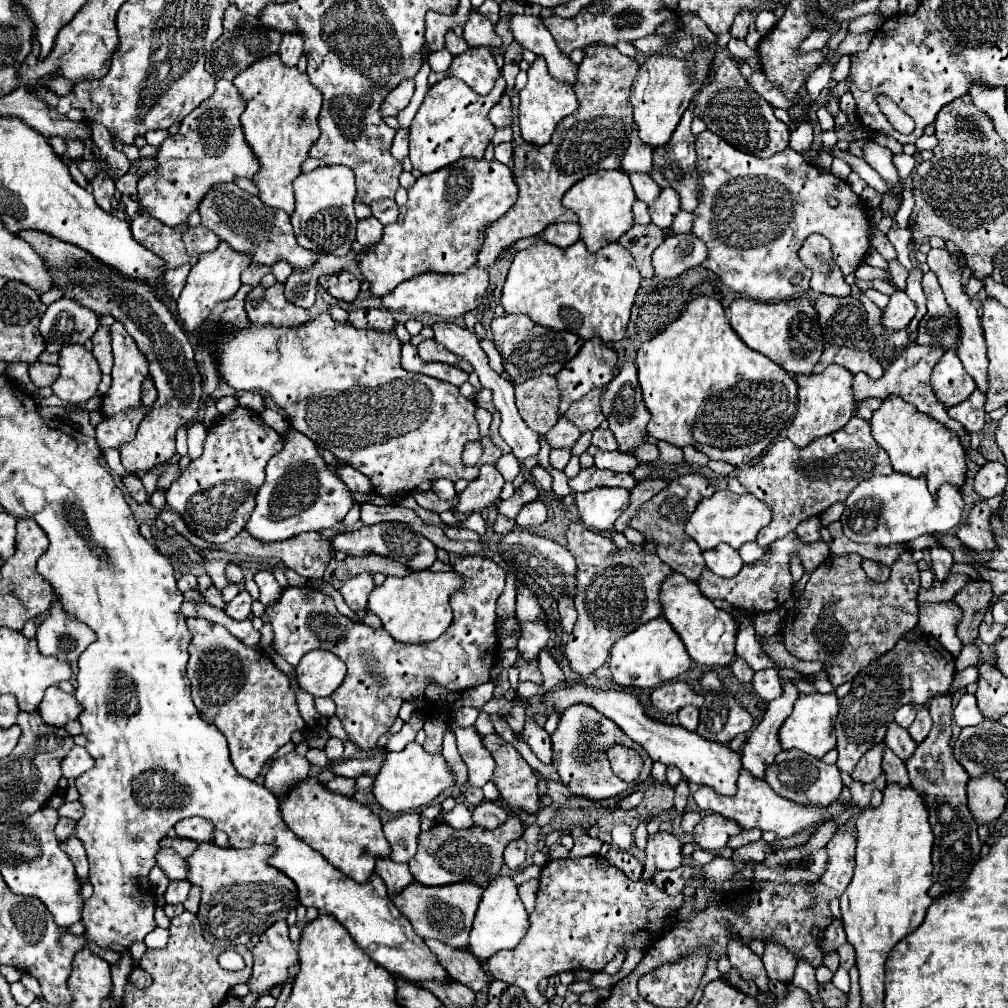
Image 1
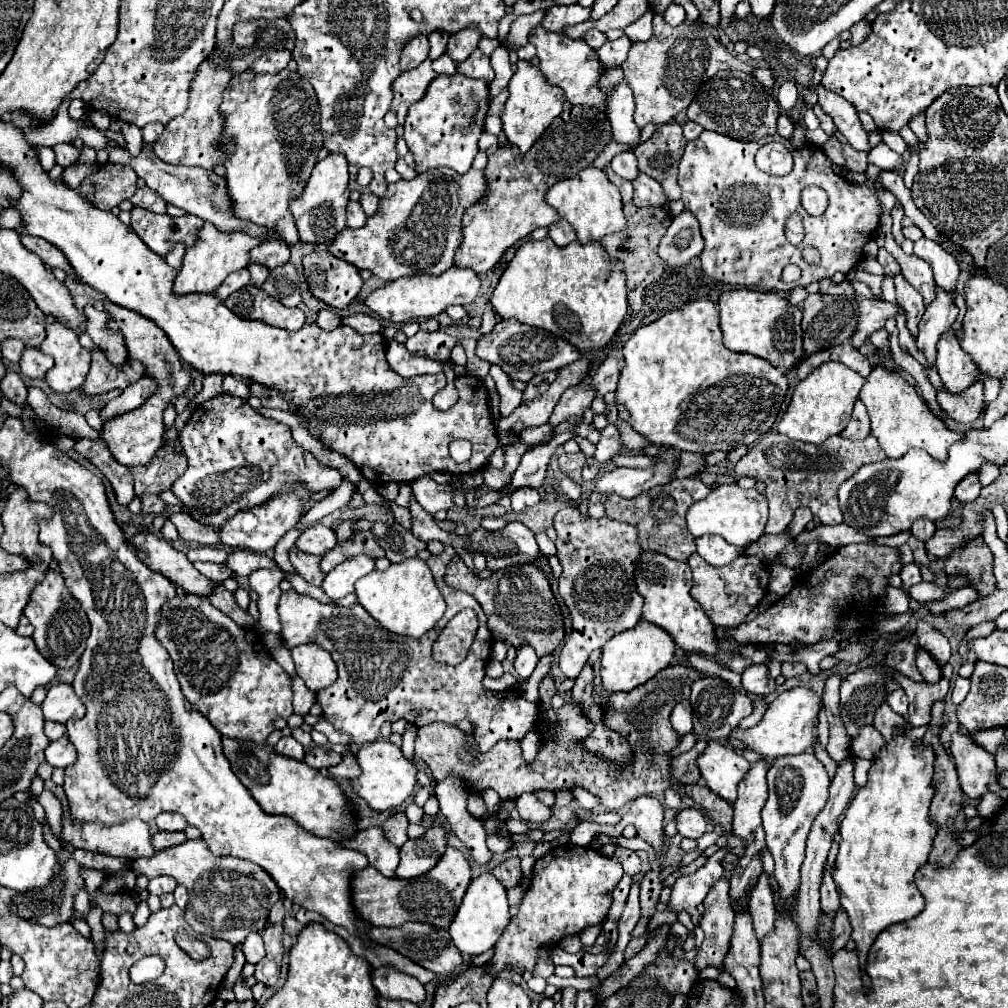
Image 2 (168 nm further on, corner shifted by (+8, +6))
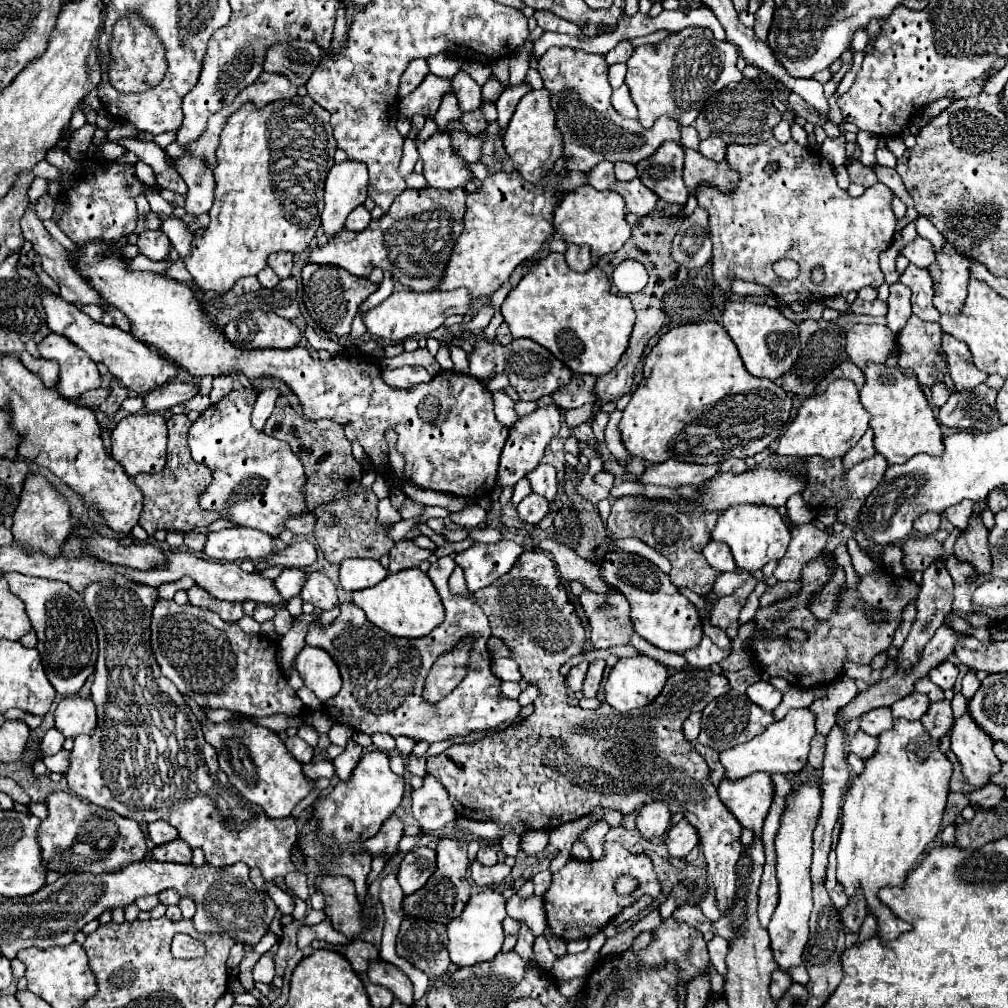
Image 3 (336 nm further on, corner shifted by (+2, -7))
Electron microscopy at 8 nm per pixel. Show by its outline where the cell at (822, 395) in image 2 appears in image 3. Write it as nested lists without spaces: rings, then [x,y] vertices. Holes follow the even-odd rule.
[[[847,379],[833,381],[823,395],[809,397],[801,405],[797,417],[779,439],[777,453],[787,457],[843,457],[865,435],[865,431],[869,429],[869,419],[871,415],[867,415],[867,411],[863,409],[855,383]]]

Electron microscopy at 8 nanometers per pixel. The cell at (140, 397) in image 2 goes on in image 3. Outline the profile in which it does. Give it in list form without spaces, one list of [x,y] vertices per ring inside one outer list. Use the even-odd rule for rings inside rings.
[[[171,381],[171,383],[165,383],[165,385],[153,389],[143,399],[145,399],[147,411],[167,411],[179,403],[187,403],[197,393],[199,393],[199,385]]]

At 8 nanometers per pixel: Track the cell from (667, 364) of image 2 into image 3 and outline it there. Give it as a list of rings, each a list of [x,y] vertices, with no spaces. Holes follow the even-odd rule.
[[[697,321],[661,335],[659,343],[651,349],[643,365],[643,381],[623,411],[619,433],[629,455],[645,461],[663,463],[675,459],[711,465],[723,463],[729,457],[753,457],[769,447],[773,441],[755,441],[755,437],[779,437],[789,419],[789,411],[791,399],[787,393],[775,381],[749,375],[735,351],[735,343],[731,343],[731,337],[717,321]],[[727,431],[733,431],[733,437],[727,437]],[[657,453],[661,455],[657,457]]]

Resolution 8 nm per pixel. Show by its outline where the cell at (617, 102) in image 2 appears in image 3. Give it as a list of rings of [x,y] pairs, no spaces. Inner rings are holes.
[[[621,85],[619,89],[613,91],[611,95],[611,103],[615,107],[615,111],[623,117],[637,117],[637,107],[629,95],[629,89],[625,85]]]

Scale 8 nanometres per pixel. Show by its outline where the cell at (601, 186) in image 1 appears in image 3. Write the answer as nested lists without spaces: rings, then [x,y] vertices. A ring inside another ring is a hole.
[[[579,185],[575,191],[569,191],[561,197],[553,215],[555,231],[567,243],[589,245],[593,257],[603,257],[607,253],[619,251],[623,243],[631,237],[631,227],[625,223],[625,201],[619,193],[611,189],[597,191],[591,185]]]

